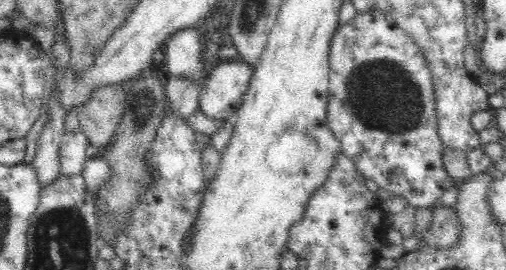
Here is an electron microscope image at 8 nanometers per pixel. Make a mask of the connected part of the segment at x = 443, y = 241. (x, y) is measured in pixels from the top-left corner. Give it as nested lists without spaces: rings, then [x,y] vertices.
[[[436,203],[431,208],[429,217],[430,223],[422,233],[413,230],[410,235],[404,236],[402,247],[405,254],[414,254],[425,248],[449,251],[463,241],[465,225],[458,214],[456,203],[451,205]]]

